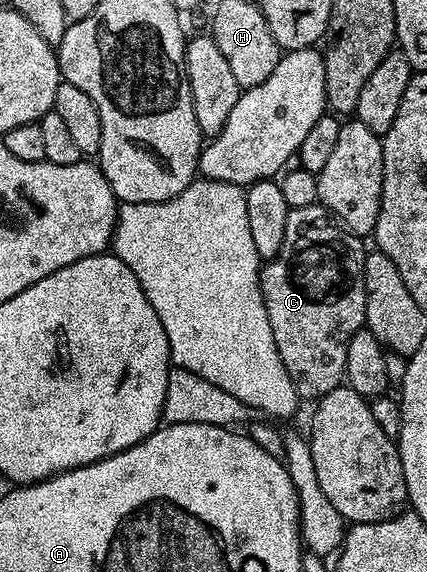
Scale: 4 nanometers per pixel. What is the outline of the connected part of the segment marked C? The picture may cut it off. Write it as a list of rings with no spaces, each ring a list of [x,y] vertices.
[[[322,205],[291,208],[286,220],[286,236],[275,258],[263,263],[260,271],[260,291],[278,344],[278,356],[286,364],[286,372],[296,389],[297,399],[319,400],[334,392],[345,381],[346,348],[354,332],[365,329],[366,284],[364,256],[366,247],[361,239],[344,229]]]

